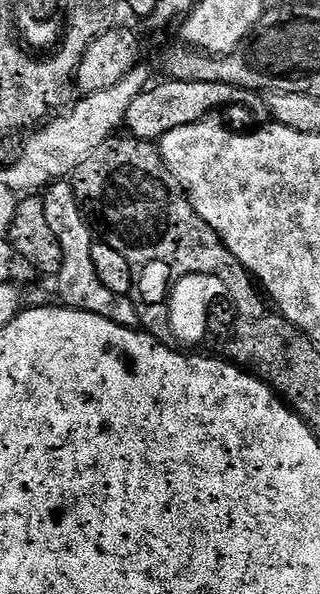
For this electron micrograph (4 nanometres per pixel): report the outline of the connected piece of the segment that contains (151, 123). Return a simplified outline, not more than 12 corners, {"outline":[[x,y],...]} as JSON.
{"outline":[[165,79],[140,92],[123,123],[158,142],[227,104],[269,115],[261,93]]}

